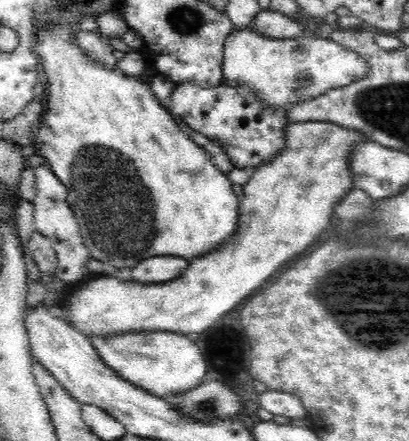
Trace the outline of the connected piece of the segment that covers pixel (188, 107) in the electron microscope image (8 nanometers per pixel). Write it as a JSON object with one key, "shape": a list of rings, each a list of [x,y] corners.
{"shape":[[[222,81],[218,86],[204,88],[192,82],[179,83],[171,93],[171,112],[192,130],[212,140],[228,155],[235,171],[257,168],[278,156],[286,147],[286,126],[290,123],[286,107],[266,107],[250,86],[232,85]]]}

